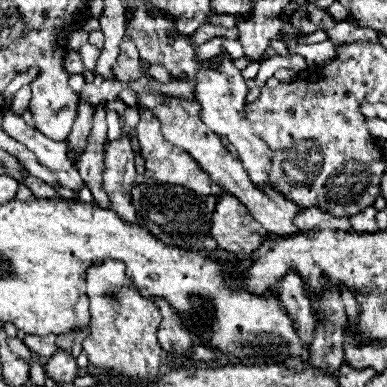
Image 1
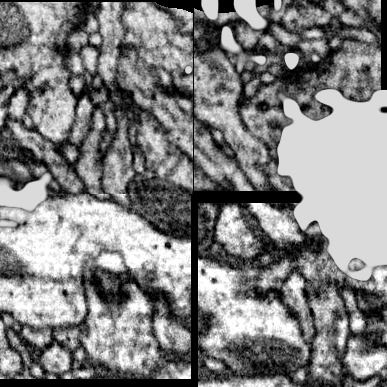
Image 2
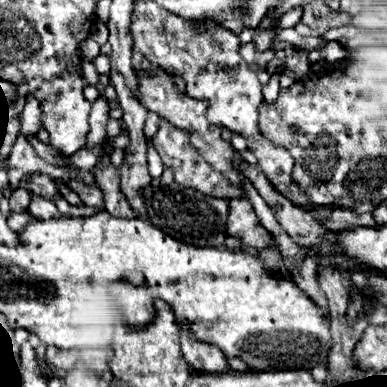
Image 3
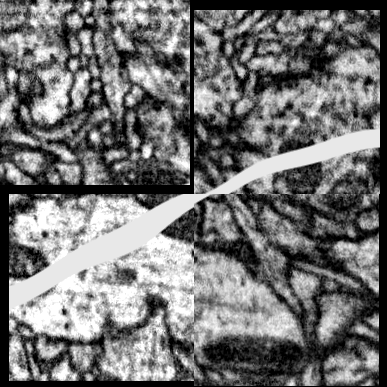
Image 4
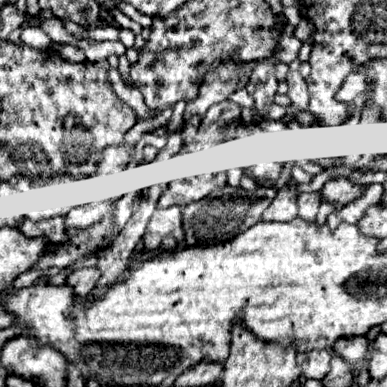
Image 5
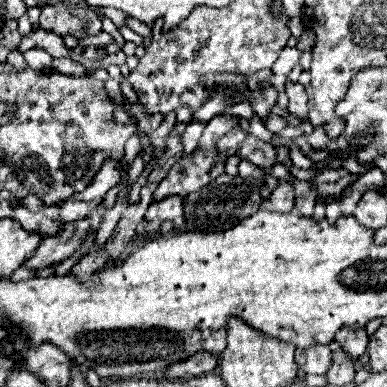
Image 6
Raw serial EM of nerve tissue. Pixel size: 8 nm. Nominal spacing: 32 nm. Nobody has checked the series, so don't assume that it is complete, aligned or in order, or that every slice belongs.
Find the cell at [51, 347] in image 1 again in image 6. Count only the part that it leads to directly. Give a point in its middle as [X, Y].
[354, 341]

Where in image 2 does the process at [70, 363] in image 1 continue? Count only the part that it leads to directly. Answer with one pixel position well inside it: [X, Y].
[55, 360]

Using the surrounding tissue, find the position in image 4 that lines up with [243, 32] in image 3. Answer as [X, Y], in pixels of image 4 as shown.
[223, 31]

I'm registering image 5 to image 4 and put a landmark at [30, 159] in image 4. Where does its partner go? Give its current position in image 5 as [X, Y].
[351, 187]

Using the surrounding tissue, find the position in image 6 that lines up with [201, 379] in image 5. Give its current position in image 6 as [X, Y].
[200, 365]

